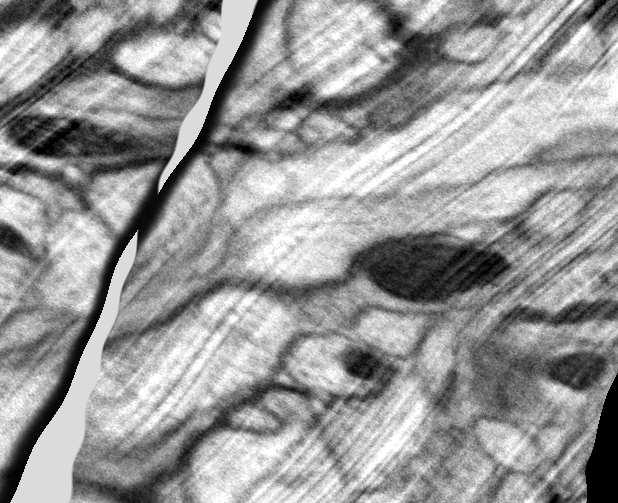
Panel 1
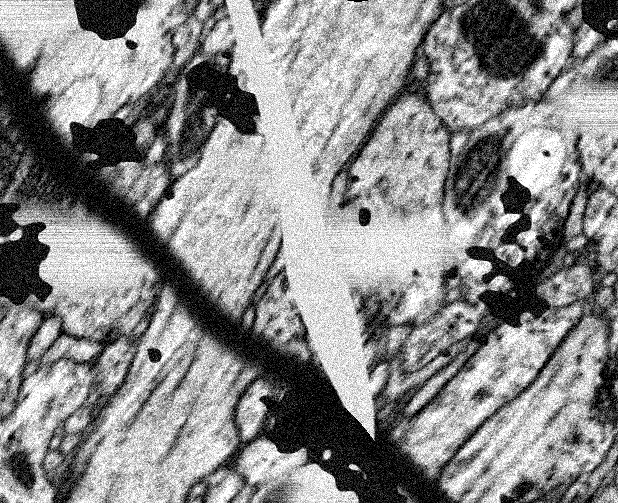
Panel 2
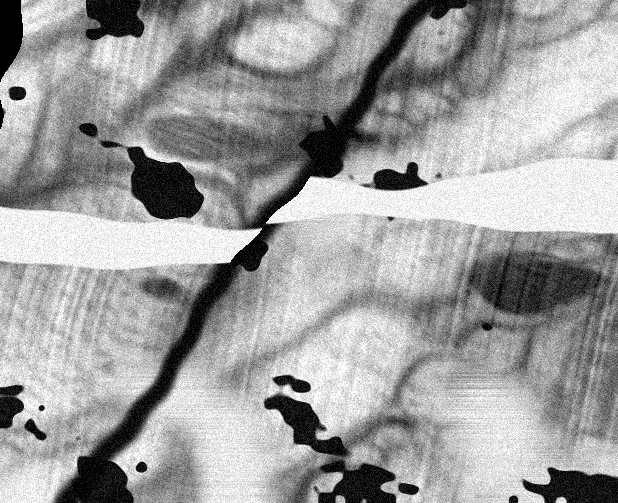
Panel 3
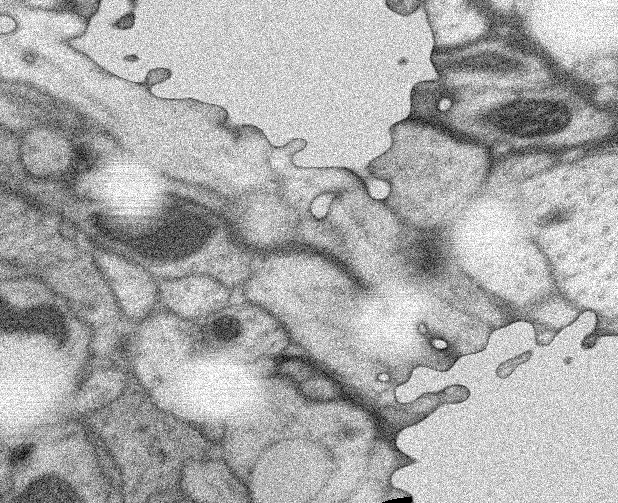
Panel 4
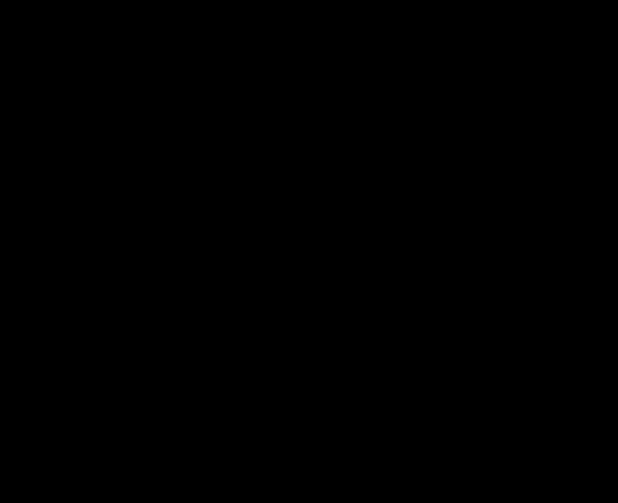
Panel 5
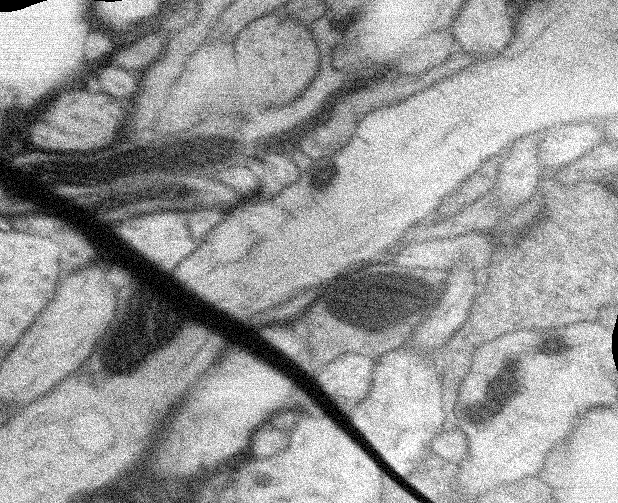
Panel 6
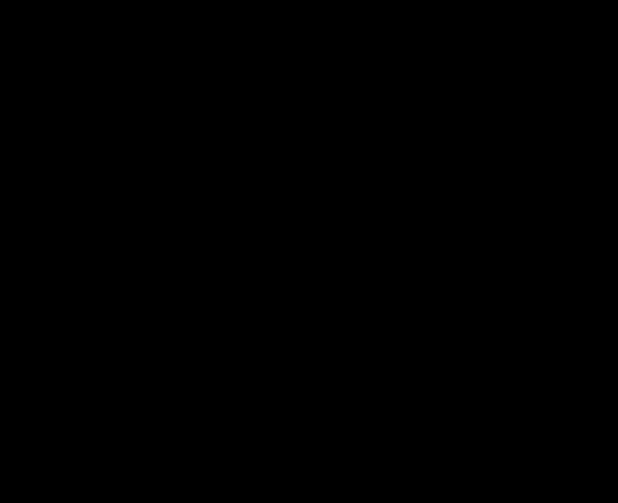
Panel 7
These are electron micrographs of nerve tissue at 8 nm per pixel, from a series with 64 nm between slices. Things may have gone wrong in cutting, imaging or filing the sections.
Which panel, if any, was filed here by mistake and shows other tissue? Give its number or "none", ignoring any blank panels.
2

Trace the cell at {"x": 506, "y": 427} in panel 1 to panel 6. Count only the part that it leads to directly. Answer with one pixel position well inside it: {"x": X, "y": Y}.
{"x": 448, "y": 446}

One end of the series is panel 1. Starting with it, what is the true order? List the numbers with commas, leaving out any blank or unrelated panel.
1, 3, 4, 6

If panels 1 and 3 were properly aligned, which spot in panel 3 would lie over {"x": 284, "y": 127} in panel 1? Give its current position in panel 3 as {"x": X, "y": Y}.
{"x": 393, "y": 112}

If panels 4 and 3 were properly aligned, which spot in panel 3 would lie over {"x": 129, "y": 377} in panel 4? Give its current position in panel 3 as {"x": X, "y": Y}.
{"x": 561, "y": 440}

